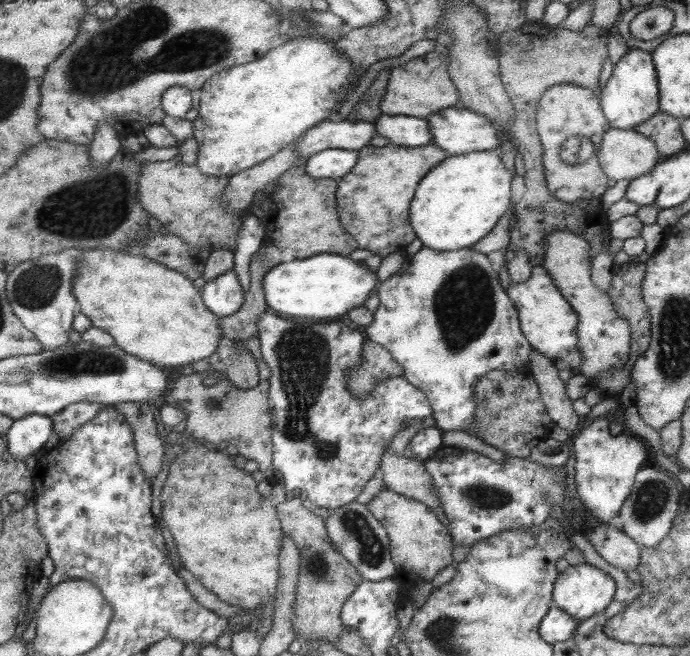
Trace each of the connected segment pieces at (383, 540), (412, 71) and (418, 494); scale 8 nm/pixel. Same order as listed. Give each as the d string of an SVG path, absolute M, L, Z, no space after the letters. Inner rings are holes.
M357 501L329 511L326 520L327 534L330 534L335 550L346 559L362 576L362 580L379 582L395 577L395 565L391 561L388 536L378 520Z
M436 49L410 59L403 65L392 68L381 100L381 112L385 115L407 115L425 119L439 110L458 106L458 92L446 70L448 56Z
M395 452L383 453L380 477L385 489L430 507L447 526L441 517L440 502L430 485L429 471L419 458Z

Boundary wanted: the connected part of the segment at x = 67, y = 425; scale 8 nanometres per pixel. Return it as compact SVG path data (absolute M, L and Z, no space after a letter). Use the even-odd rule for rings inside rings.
M81 401L73 405L67 405L61 412L53 415L53 431L57 434L57 444L61 444L81 426L98 416L98 412L104 407L103 403Z

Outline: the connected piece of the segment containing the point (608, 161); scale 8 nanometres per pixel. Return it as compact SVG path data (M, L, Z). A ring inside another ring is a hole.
M612 127L603 135L601 147L595 150L602 171L609 179L613 179L616 182L630 181L638 176L650 173L659 162L657 151L655 144L650 139L647 139L645 135L638 134L633 129L618 130Z

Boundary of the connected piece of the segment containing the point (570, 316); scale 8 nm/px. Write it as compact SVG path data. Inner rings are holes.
M543 265L532 267L525 282L510 282L506 288L509 299L518 311L518 322L527 342L534 350L545 355L557 370L579 374L582 356L578 352L578 313L563 298Z

